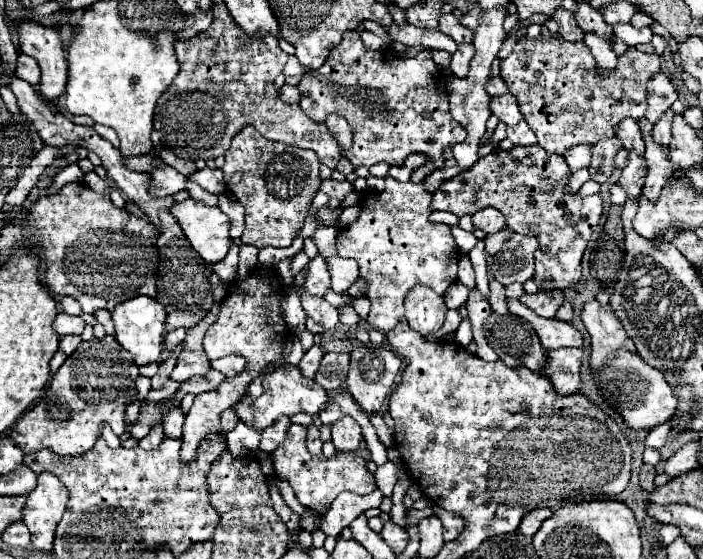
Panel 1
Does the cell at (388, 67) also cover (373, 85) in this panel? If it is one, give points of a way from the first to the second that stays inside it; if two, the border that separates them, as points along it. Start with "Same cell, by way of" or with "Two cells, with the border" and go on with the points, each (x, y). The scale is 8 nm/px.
Same cell, by way of (380, 76)

